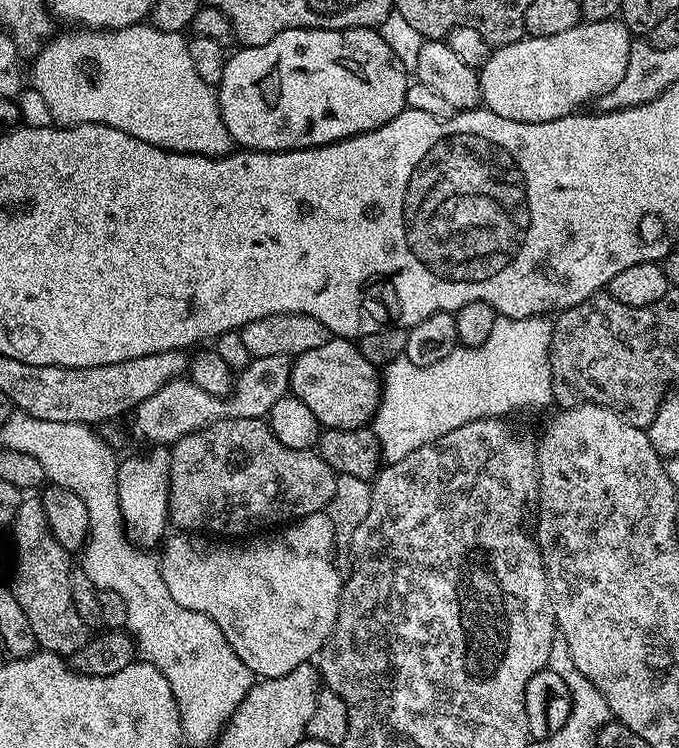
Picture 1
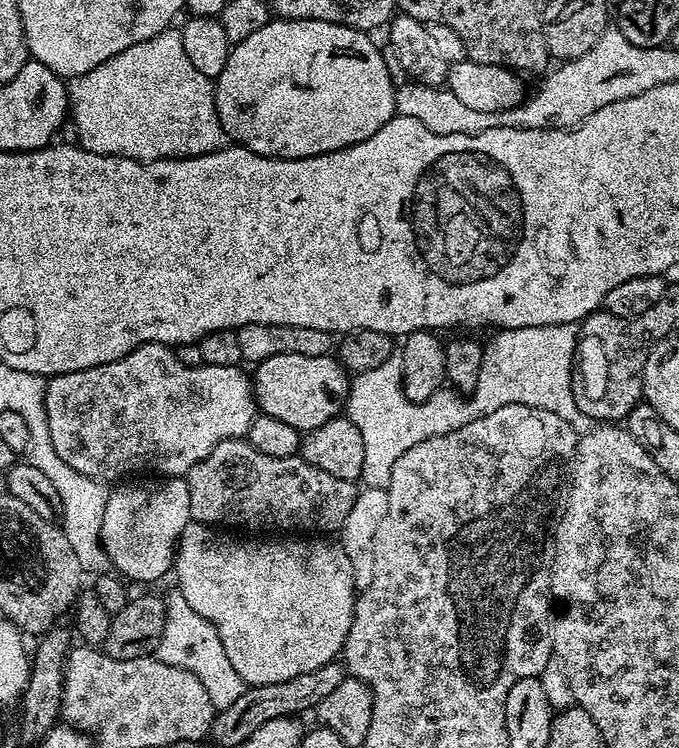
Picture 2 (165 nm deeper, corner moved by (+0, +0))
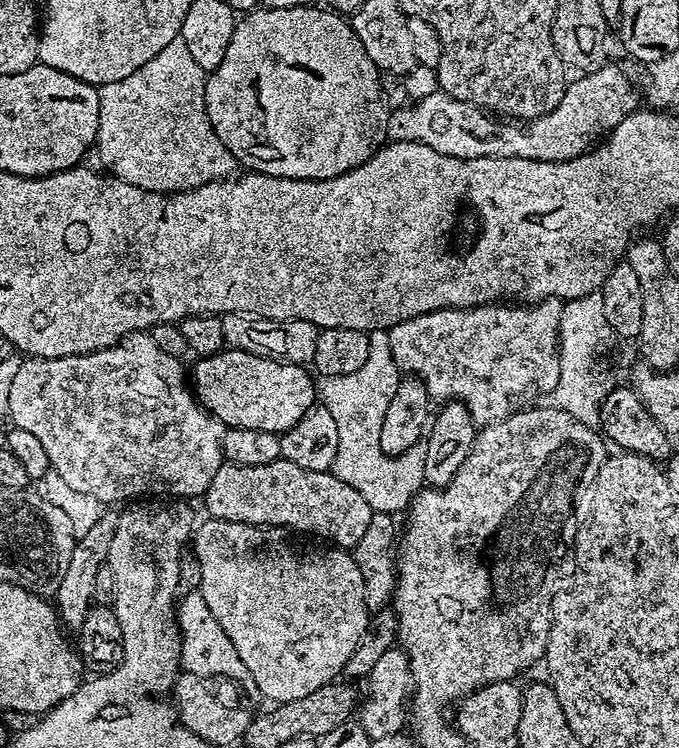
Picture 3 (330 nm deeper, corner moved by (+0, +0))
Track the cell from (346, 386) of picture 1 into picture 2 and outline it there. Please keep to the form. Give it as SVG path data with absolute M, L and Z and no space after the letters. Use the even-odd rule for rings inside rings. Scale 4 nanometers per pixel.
M274 354L274 358L266 358L255 365L252 376L252 390L256 393L256 406L263 415L270 418L282 418L299 430L301 434L322 426L322 422L330 422L330 418L341 415L348 403L349 373L335 355L310 358L306 354Z

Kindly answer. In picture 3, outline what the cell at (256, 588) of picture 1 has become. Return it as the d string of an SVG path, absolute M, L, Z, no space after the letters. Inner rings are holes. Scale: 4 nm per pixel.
M211 518L205 519L205 521L205 524L201 528L199 525L194 532L194 549L201 566L201 584L198 590L202 594L202 598L206 600L206 606L210 606L210 614L214 614L214 618L218 618L218 626L222 626L222 630L226 630L226 638L230 638L230 642L234 642L234 650L238 650L238 658L242 658L246 670L250 670L250 678L254 678L260 696L263 699L272 700L268 702L285 704L294 702L294 698L306 698L306 694L314 694L314 690L333 683L346 666L346 658L350 658L350 654L354 654L354 646L358 646L358 642L370 628L370 613L366 606L364 579L362 570L358 570L356 565L355 555L351 551L335 546L299 548L298 545L292 544L293 537L283 528L265 528L254 524L226 522Z

